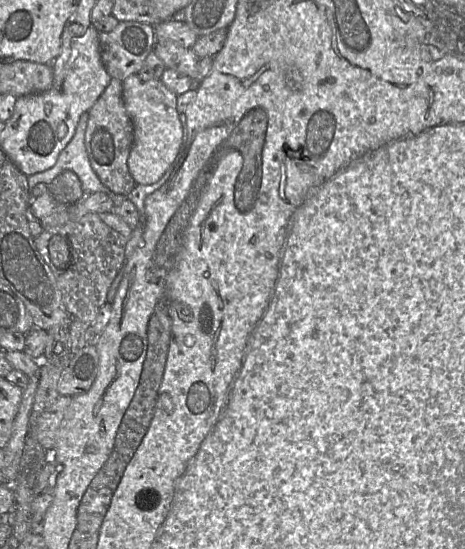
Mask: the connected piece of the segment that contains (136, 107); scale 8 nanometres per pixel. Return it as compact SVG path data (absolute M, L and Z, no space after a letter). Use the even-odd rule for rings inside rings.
M137 74L122 81L122 98L133 124L133 144L127 165L136 184L157 182L175 163L182 144L177 95L160 80L143 81Z

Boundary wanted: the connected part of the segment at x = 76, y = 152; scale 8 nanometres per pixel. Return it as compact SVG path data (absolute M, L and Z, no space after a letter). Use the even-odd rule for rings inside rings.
M84 112L80 115L73 137L60 152L56 163L48 170L27 176L28 187L30 188L30 200L32 200L31 189L35 185L38 183L50 185L53 179L65 170L70 170L77 175L85 194L95 192L107 194L111 198L114 208L120 206L120 204L127 198L124 195L112 192L104 186L92 169L85 148L87 123L88 112Z

